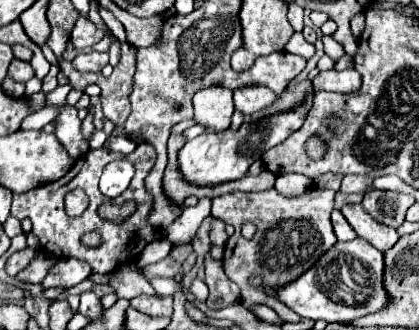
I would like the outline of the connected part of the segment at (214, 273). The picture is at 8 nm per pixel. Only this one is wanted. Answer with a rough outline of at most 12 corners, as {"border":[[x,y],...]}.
{"border":[[204,257],[210,309],[240,301],[238,285],[224,275],[222,263]]}

